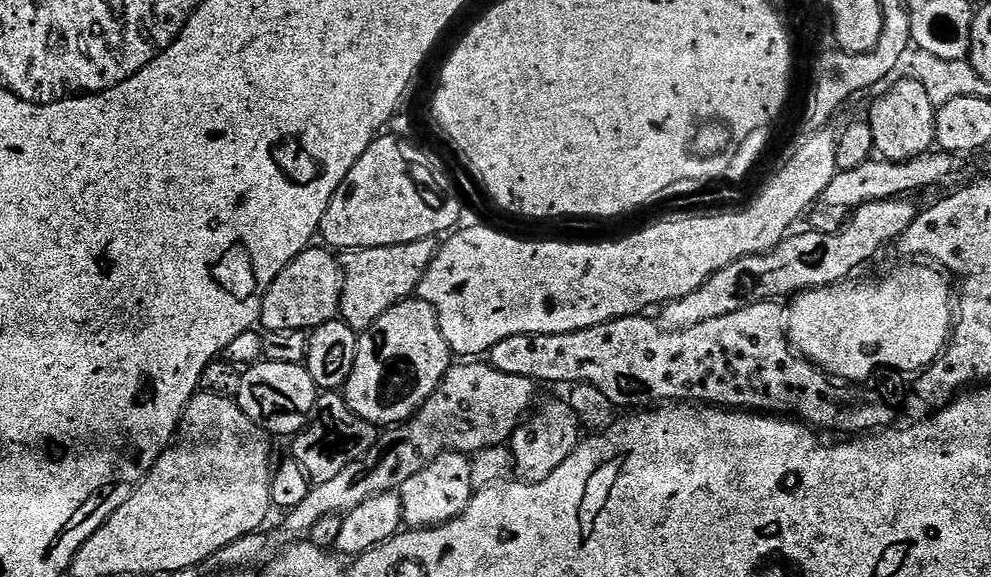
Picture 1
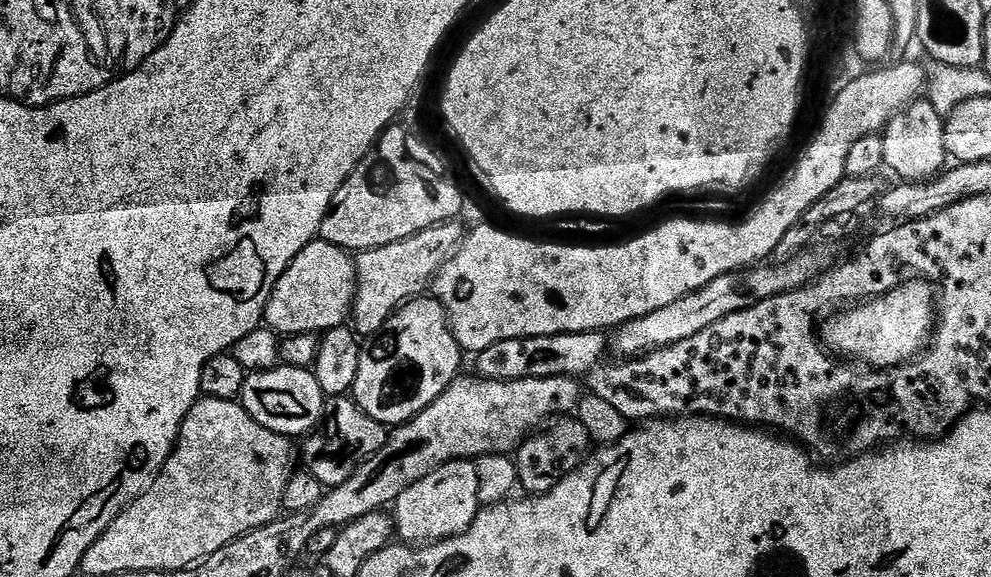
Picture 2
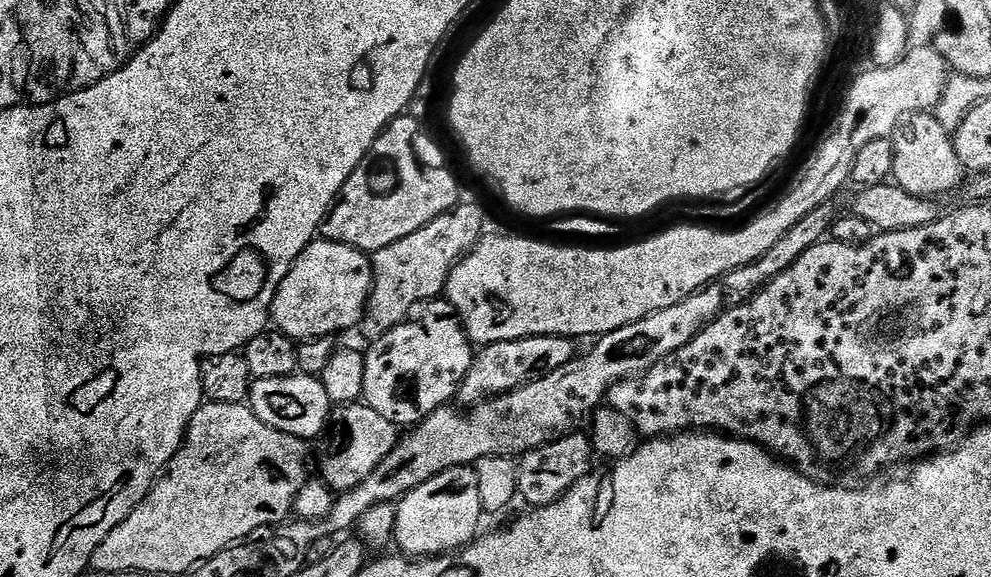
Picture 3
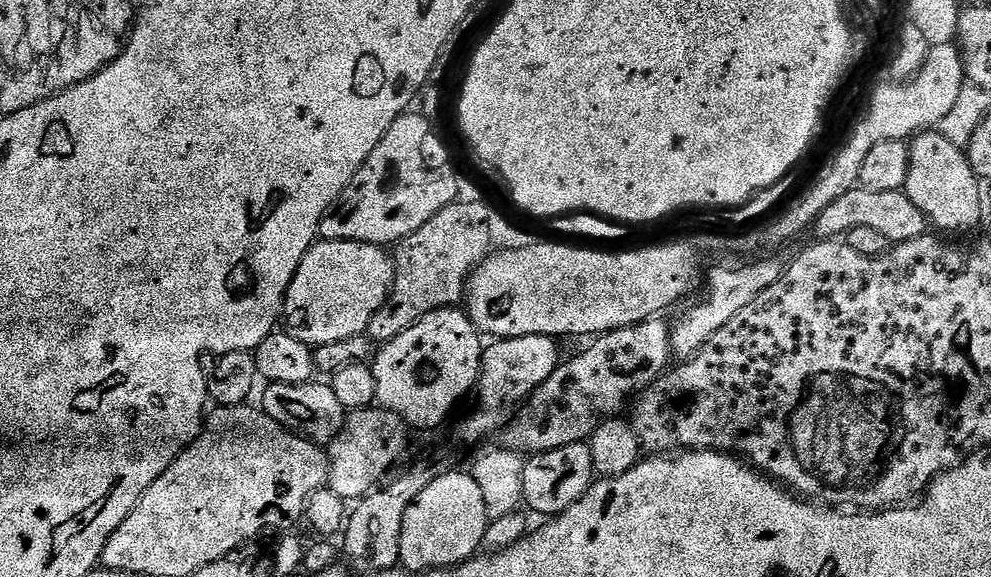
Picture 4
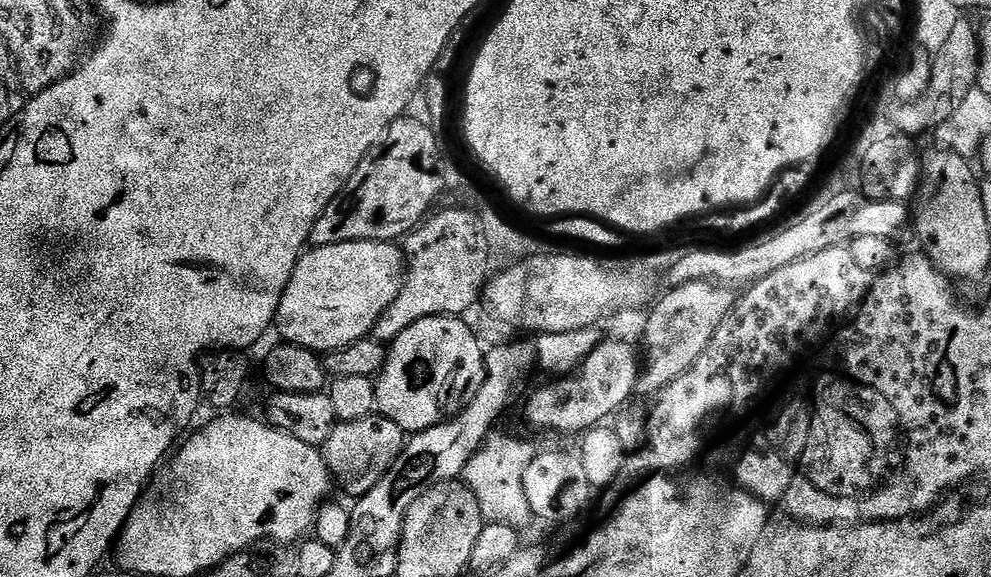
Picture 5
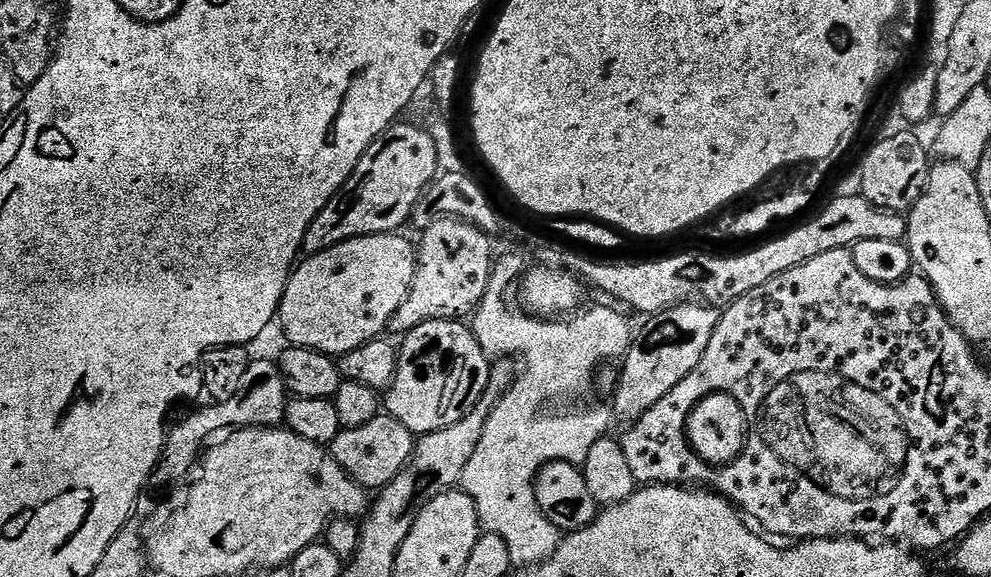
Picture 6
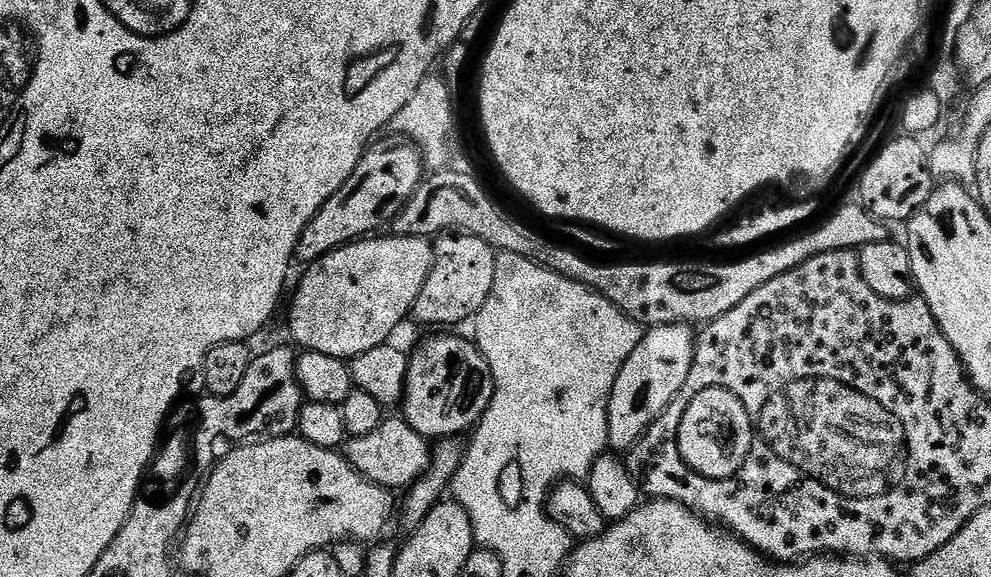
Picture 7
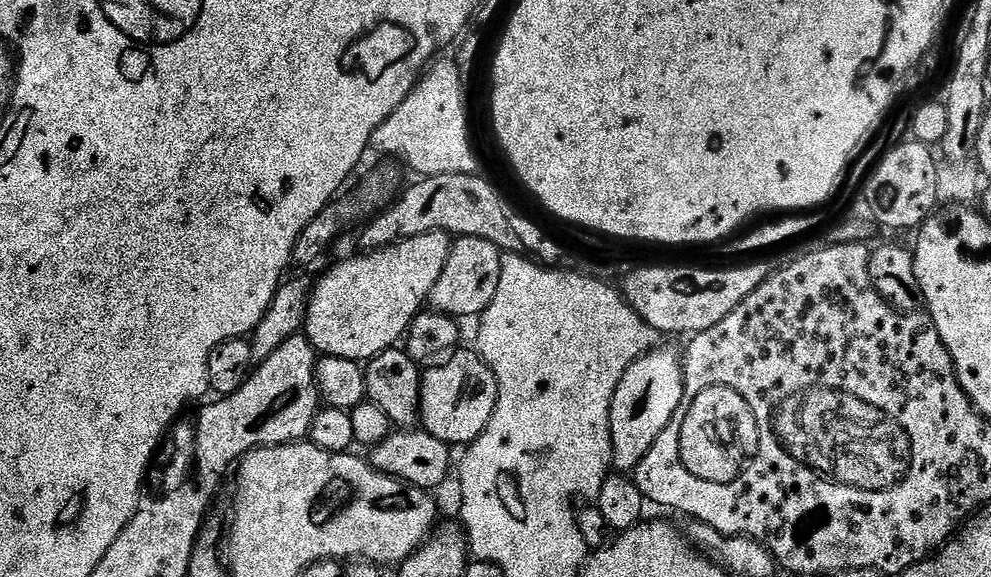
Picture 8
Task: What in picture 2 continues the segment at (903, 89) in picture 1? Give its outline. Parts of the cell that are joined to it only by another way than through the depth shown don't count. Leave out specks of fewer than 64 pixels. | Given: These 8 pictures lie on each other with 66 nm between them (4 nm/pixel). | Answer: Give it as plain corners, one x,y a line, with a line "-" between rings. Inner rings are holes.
928,99
913,100
907,110
893,116
884,127
884,168
897,172
904,182
923,182
939,176
946,168
944,160
949,159
944,141
944,121
945,117
934,110

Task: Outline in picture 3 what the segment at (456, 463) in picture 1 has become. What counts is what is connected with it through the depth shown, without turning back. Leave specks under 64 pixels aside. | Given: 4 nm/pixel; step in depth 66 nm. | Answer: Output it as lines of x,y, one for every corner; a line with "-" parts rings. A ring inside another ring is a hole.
460,464
456,468
442,470
442,474
434,474
434,478
400,497
396,504
395,547
400,547
397,549
409,558
459,552
472,543
481,531
480,511
485,511
485,508
478,494
475,467

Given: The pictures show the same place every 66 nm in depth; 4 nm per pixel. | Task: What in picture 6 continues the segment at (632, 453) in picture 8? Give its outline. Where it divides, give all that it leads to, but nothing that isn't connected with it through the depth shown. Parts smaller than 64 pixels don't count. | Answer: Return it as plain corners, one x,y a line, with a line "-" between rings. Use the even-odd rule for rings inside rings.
703,302
676,304
664,312
647,317
644,329
632,341
632,347
623,357
624,369
619,369
614,399
616,412
627,422
642,418
652,406
658,406
682,378
696,369
710,346
710,338
720,321
720,312

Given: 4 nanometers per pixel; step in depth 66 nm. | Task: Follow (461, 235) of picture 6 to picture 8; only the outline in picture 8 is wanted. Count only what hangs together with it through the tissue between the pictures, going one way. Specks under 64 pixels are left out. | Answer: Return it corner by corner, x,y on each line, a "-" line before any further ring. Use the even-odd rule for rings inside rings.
469,236
453,239
450,258
446,258
446,270
442,270
442,278
434,282
431,307
453,318
479,318
484,315
490,302
494,302
494,294
498,294
498,278
502,278
502,253
494,242

